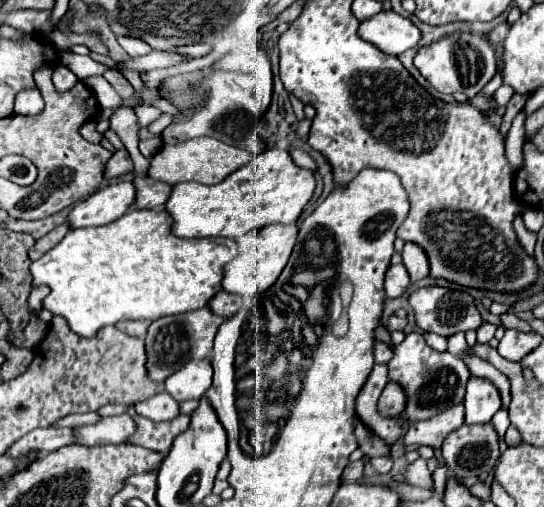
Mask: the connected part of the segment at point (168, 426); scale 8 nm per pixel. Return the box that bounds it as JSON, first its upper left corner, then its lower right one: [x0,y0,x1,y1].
[126,414,190,456]

